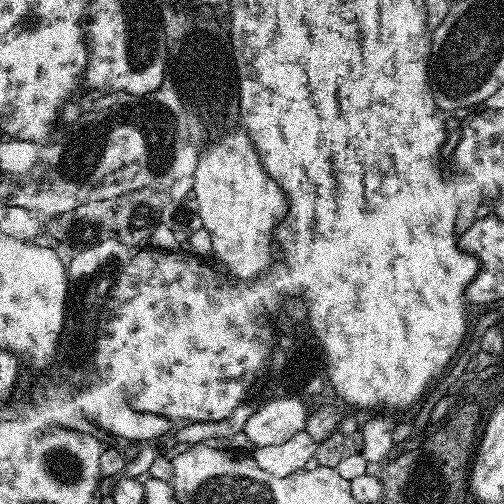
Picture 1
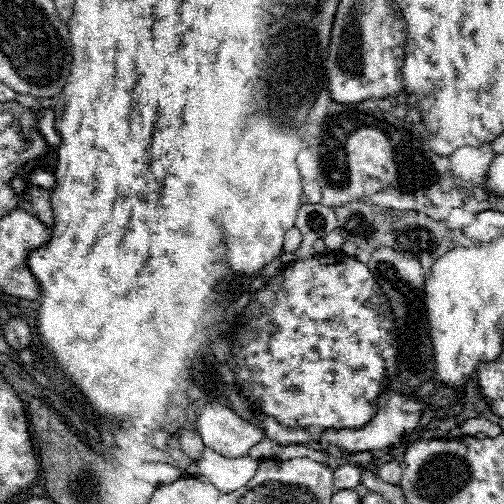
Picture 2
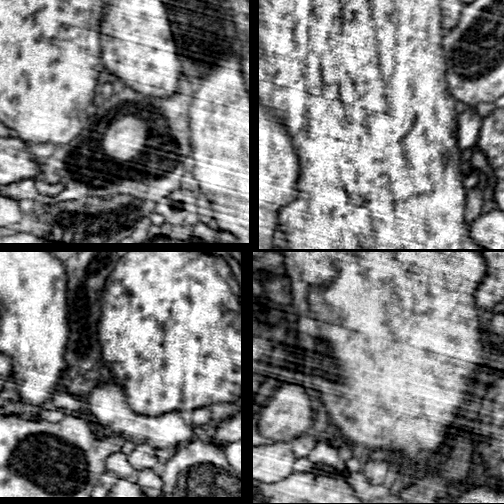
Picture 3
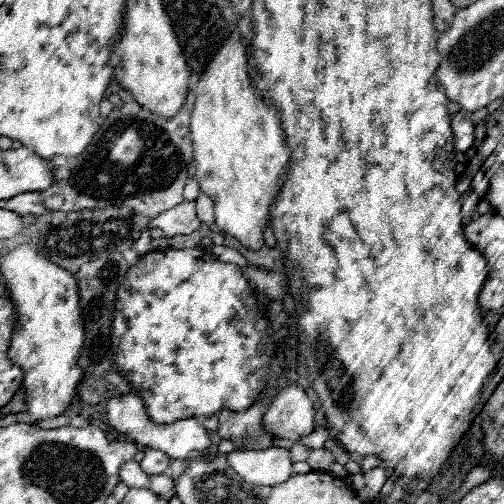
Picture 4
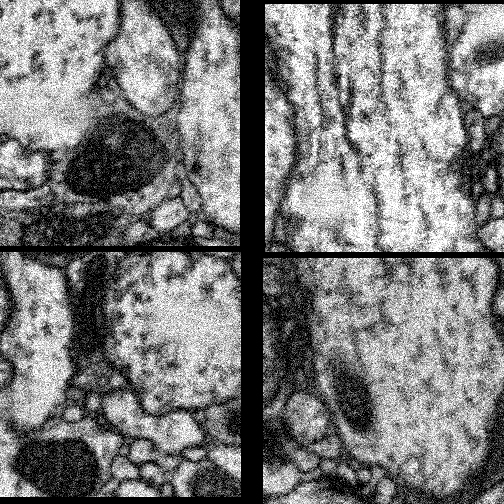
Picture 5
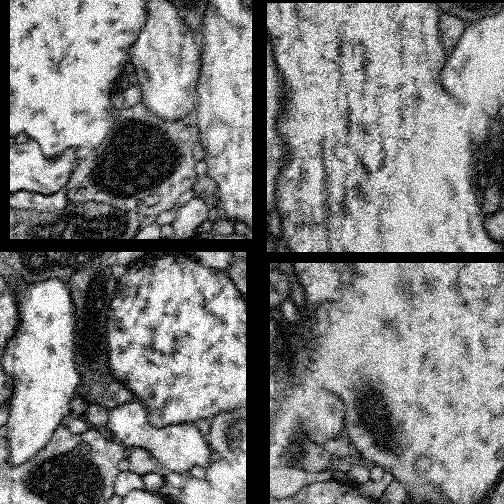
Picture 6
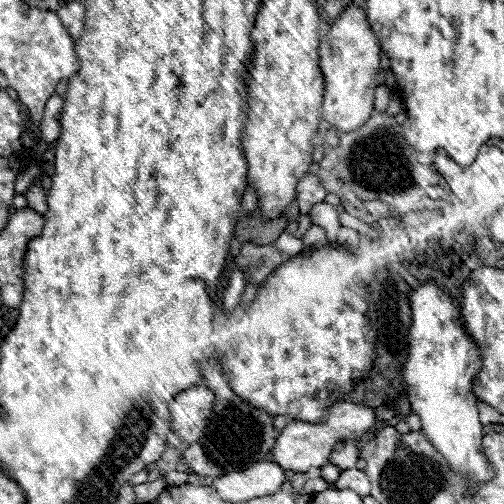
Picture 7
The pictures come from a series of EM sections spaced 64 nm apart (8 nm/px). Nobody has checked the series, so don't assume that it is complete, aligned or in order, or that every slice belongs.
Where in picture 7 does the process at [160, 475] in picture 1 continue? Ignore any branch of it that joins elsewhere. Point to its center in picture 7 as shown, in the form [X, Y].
[345, 456]

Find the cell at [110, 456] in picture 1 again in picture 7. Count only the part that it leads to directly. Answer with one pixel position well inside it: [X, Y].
[354, 480]

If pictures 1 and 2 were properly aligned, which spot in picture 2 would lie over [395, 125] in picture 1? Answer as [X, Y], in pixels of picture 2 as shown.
[105, 114]

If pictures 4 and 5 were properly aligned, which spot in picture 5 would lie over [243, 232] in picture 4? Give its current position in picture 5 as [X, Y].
[230, 225]

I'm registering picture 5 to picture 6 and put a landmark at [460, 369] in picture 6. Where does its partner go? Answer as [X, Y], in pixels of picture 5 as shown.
[448, 371]

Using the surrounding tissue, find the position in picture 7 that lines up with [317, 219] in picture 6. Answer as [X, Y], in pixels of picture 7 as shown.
[204, 206]

